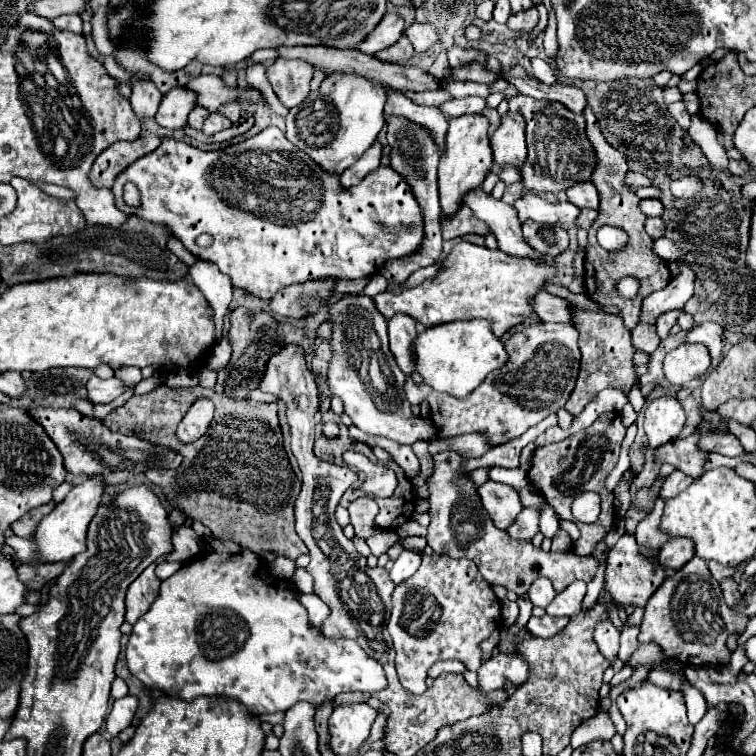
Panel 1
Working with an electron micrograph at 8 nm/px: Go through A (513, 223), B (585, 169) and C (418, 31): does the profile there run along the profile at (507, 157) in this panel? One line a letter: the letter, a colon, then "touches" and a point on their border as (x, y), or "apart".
A: apart
B: touches (524, 135)
C: apart

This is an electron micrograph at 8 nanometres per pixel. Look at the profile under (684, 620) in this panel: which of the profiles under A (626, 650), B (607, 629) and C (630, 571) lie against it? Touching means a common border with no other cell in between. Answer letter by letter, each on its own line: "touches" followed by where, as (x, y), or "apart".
A: touches (638, 635)
B: apart
C: touches (653, 592)

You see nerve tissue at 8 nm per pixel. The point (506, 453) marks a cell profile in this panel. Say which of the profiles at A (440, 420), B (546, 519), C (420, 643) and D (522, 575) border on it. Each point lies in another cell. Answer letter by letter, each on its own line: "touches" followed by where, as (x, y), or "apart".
A: touches (526, 431)
B: apart
C: apart
D: touches (464, 470)

